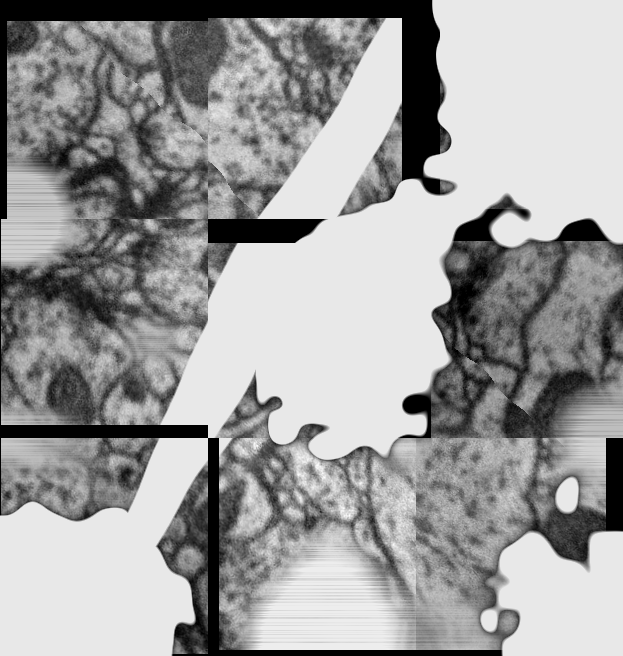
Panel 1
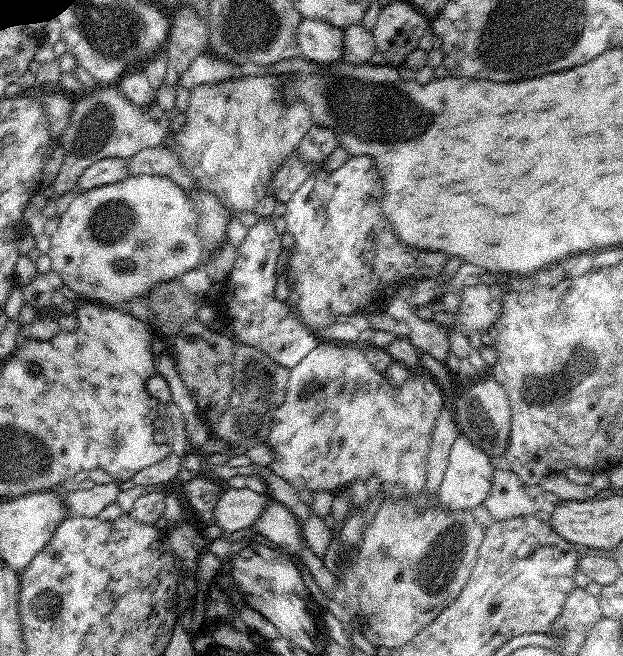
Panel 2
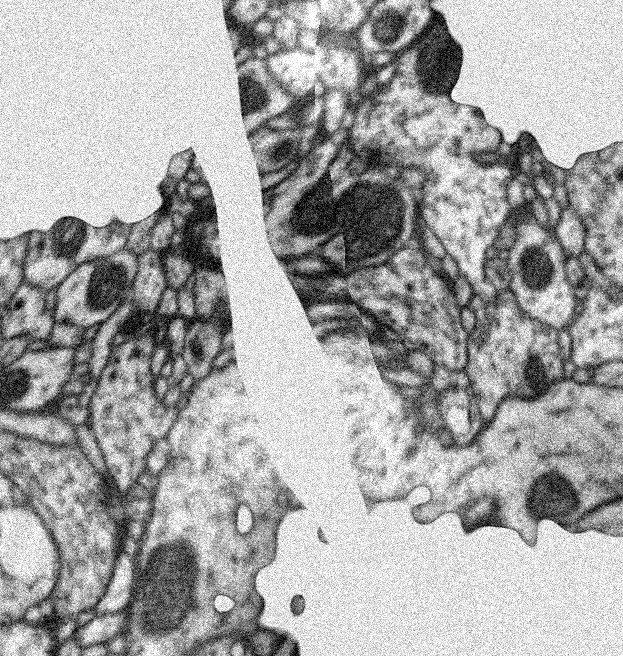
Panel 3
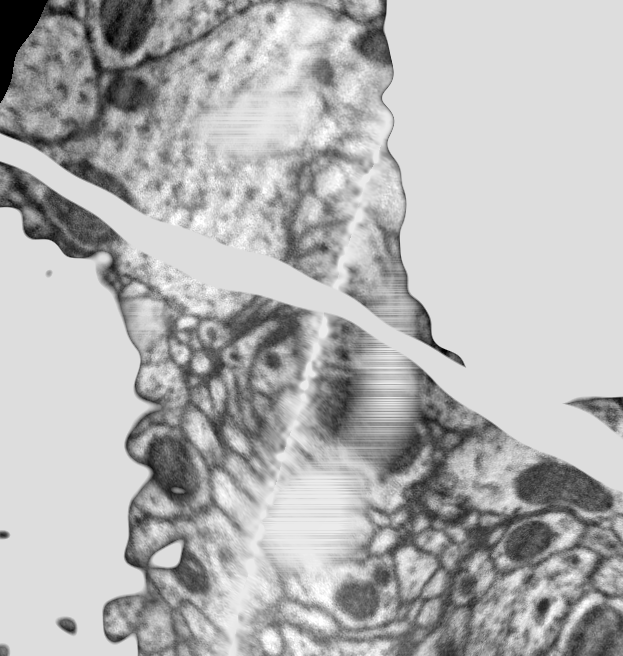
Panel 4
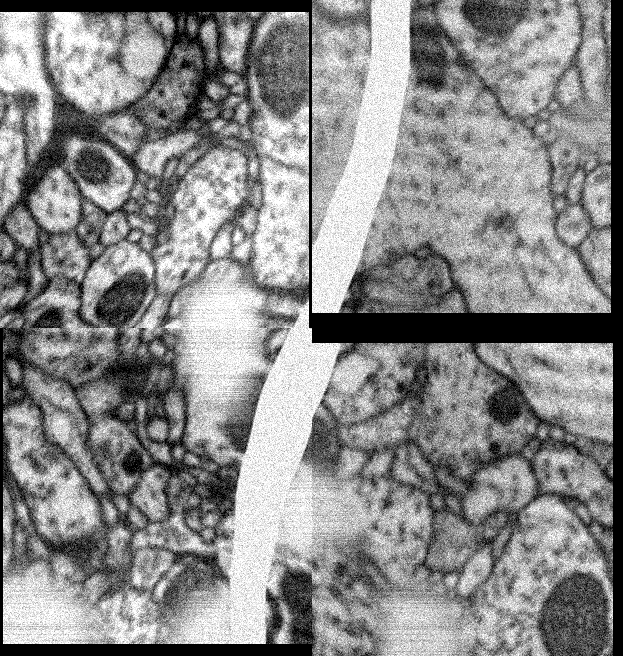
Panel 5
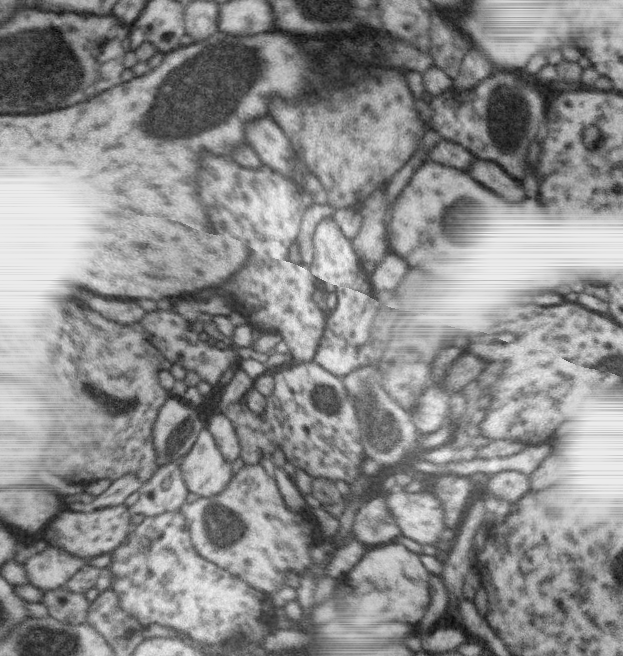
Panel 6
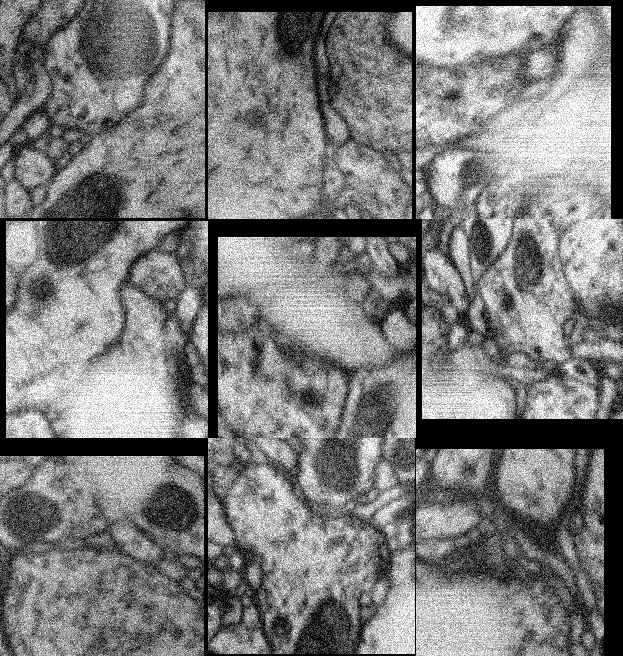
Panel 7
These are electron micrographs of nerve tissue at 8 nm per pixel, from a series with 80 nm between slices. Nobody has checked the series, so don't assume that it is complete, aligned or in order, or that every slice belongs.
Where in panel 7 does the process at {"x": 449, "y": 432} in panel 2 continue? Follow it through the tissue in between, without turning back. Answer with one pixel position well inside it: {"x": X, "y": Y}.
{"x": 457, "y": 245}

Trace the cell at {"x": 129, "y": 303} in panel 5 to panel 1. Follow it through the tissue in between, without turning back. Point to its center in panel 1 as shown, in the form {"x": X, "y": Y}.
{"x": 129, "y": 408}

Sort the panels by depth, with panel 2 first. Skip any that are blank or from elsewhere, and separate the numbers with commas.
2, 6, 1, 7, 3, 4, 5

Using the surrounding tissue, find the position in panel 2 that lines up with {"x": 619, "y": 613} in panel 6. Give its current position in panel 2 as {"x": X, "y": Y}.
{"x": 53, "y": 653}

